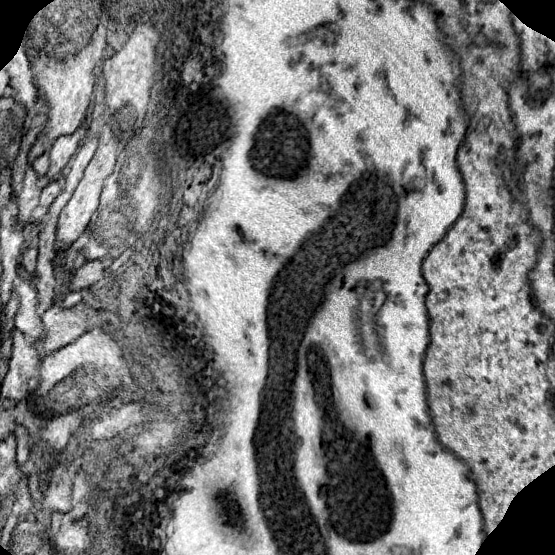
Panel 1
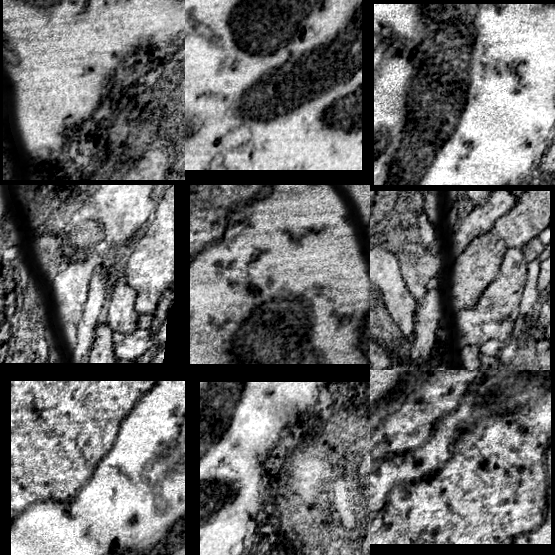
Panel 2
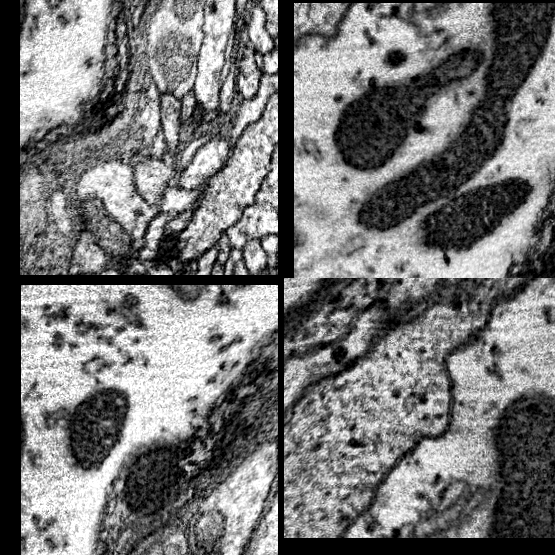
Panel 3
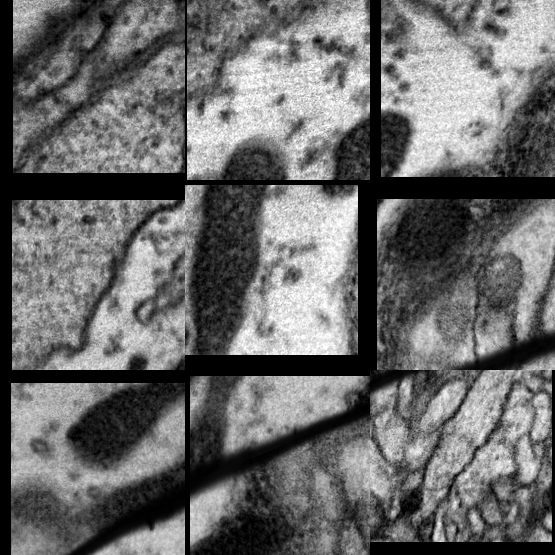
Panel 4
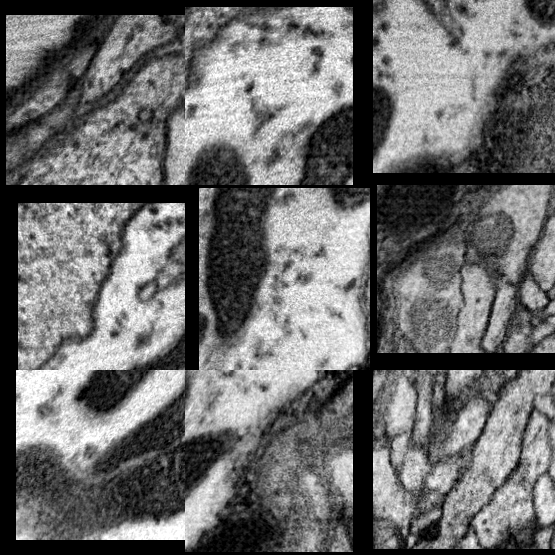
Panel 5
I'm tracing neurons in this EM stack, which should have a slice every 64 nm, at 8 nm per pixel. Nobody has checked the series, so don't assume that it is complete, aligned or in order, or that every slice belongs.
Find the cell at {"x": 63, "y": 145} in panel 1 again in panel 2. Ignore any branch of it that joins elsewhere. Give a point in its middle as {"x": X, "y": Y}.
{"x": 122, "y": 318}

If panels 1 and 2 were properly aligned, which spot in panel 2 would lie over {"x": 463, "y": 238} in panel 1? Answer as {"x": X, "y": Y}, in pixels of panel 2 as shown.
{"x": 526, "y": 470}

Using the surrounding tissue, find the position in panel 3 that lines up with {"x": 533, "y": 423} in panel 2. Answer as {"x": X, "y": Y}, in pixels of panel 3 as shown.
{"x": 437, "y": 324}

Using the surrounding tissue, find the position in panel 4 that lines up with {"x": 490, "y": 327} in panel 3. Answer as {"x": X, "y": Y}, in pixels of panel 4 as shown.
{"x": 220, "y": 70}

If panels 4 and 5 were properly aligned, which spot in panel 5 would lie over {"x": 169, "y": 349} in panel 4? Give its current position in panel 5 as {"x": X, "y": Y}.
{"x": 173, "y": 323}

